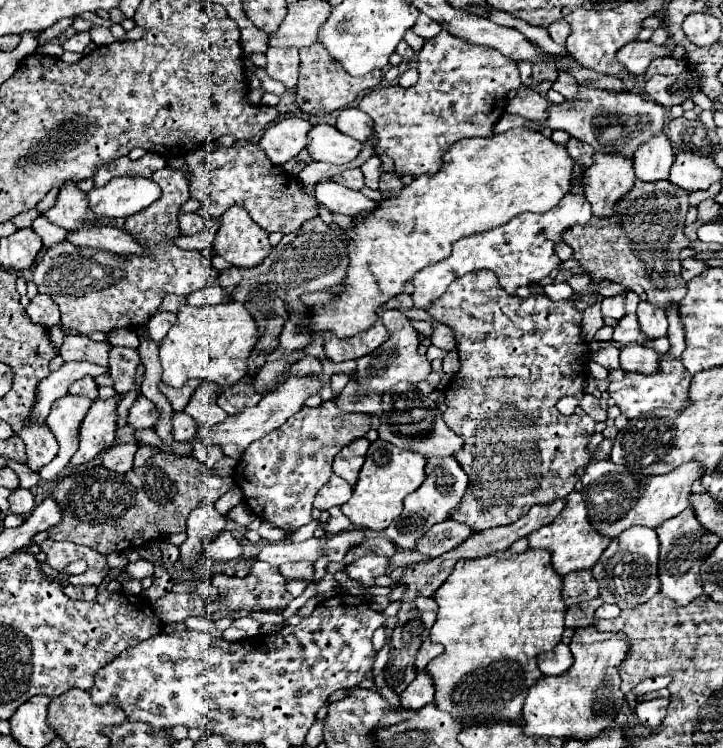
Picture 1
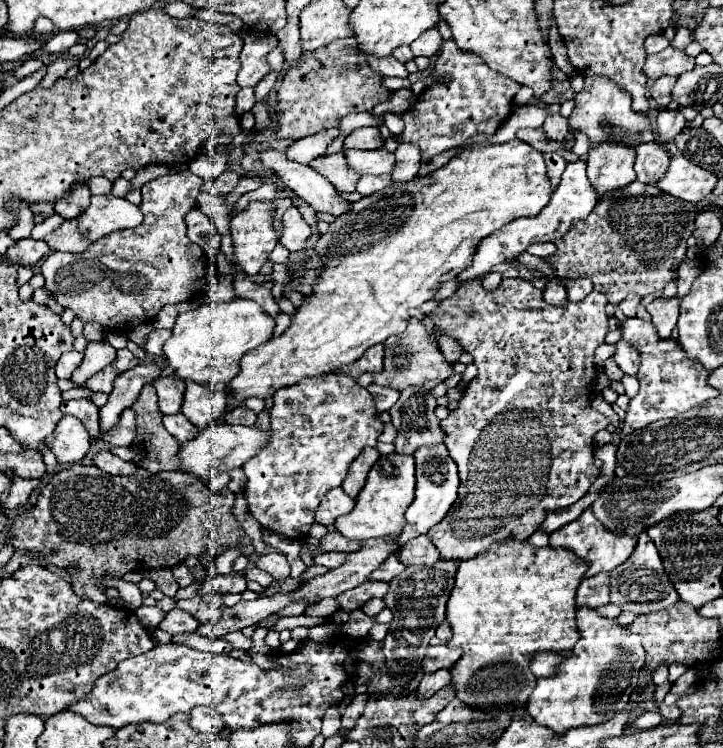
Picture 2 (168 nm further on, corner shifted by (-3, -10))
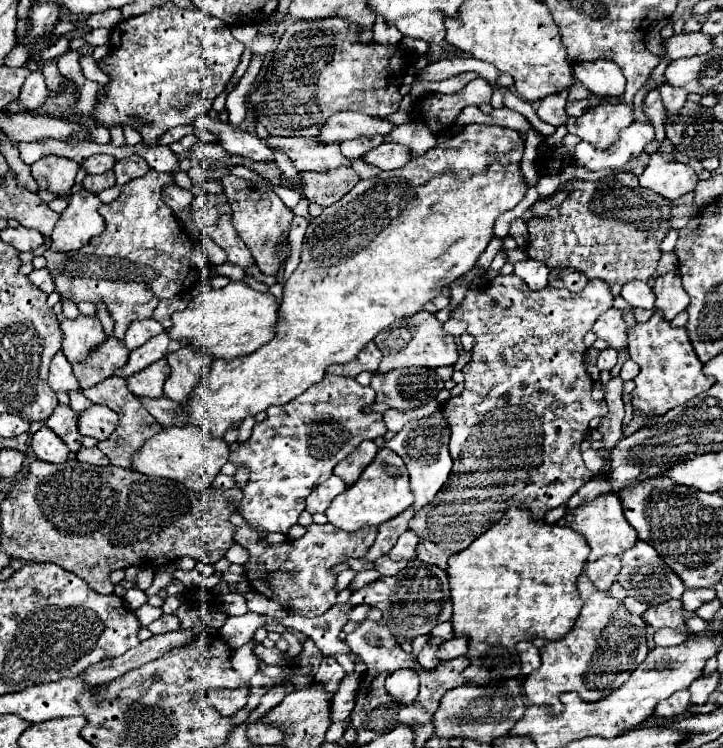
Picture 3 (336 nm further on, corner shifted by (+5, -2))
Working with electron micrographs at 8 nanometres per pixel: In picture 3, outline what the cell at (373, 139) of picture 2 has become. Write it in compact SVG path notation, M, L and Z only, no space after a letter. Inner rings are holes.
M364 136L364 138L354 138L354 140L346 140L340 144L340 150L342 154L348 158L348 160L354 160L354 158L360 158L362 154L366 154L368 150L372 150L374 146L382 144L384 138L380 136Z

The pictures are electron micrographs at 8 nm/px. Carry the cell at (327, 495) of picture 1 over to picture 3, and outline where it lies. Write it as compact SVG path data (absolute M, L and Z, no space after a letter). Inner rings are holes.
M330 476L326 482L316 486L310 496L306 498L306 512L316 514L316 512L326 512L330 502L346 490L346 484L338 476Z

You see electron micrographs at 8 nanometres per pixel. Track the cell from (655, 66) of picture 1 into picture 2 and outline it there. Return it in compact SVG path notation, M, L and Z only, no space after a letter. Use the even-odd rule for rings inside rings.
M662 76L662 78L658 78L658 80L652 84L650 96L656 100L656 104L658 104L660 110L668 108L668 104L670 104L674 82L676 82L676 78L672 78L672 76Z

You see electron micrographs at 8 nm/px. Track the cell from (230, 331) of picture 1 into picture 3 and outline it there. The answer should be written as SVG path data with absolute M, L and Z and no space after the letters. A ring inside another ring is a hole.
M230 282L228 286L220 289L213 289L206 285L202 292L186 306L186 310L172 314L172 326L166 330L166 334L178 342L186 340L188 346L192 346L194 350L208 352L212 356L212 360L230 362L234 358L252 354L254 350L258 350L260 346L270 342L270 338L274 336L276 318L278 318L278 304L270 292L256 292L246 282Z

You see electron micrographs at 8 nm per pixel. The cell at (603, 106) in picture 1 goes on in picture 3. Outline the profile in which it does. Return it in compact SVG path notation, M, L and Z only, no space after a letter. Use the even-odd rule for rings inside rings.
M592 60L574 64L576 78L596 96L620 96L624 94L626 78L620 68L608 60Z

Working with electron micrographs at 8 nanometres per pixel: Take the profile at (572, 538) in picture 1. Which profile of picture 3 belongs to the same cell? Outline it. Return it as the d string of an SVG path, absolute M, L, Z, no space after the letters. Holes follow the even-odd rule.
M602 494L592 502L584 502L574 512L566 512L564 518L560 518L556 524L568 526L568 528L576 530L578 534L582 534L586 538L588 546L592 548L592 552L588 556L588 562L594 562L594 560L598 560L600 556L606 556L606 554L620 556L624 550L632 548L638 542L636 530L624 518L622 504L620 504L620 498L616 494Z

